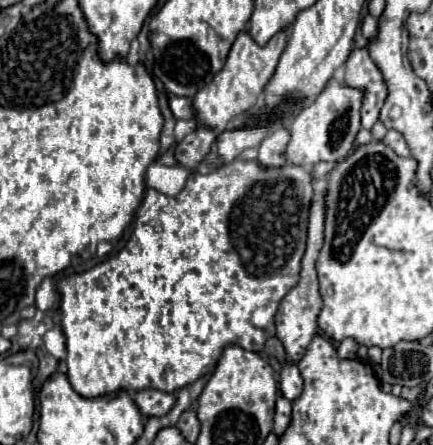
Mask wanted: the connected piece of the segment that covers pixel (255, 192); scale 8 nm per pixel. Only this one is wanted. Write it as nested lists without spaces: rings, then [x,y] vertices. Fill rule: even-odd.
[[[233,160],[229,164],[223,164],[219,170],[211,174],[193,172],[187,178],[185,188],[177,196],[165,196],[157,190],[147,190],[141,206],[135,212],[135,228],[125,248],[115,258],[97,264],[95,268],[83,274],[67,276],[57,284],[61,294],[61,330],[67,338],[65,340],[67,366],[69,366],[67,378],[69,382],[73,382],[73,390],[77,390],[77,394],[86,398],[113,394],[113,390],[139,392],[139,390],[147,390],[149,386],[173,394],[175,390],[193,384],[201,376],[211,374],[213,366],[217,366],[217,358],[221,358],[221,350],[227,344],[239,344],[245,350],[261,352],[263,344],[271,336],[275,336],[275,312],[279,308],[279,302],[299,282],[301,258],[305,254],[305,240],[307,240],[307,214],[309,214],[311,196],[313,196],[313,186],[307,168],[289,164],[277,170],[263,170],[255,160]]]

